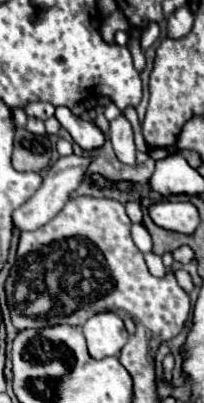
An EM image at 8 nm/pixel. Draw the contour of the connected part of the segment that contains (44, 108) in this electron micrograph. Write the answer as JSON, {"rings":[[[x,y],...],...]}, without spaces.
{"rings":[[[41,101],[27,103],[27,107],[25,107],[25,113],[29,117],[37,117],[37,119],[43,119],[43,121],[53,117],[53,111],[55,111],[55,107],[51,103],[41,103]]]}

